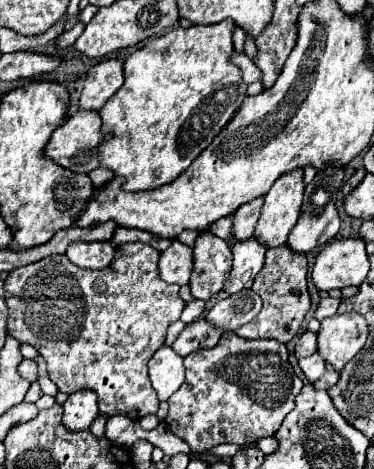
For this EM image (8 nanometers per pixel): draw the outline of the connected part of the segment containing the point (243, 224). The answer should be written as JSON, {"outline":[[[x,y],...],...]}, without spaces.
{"outline":[[[263,197],[253,199],[251,203],[245,203],[237,209],[237,213],[233,215],[233,227],[231,227],[233,243],[247,241],[249,237],[253,237],[253,229],[255,229],[257,217],[261,213],[261,201],[263,201]]]}

